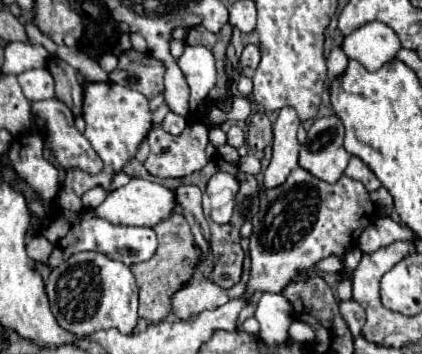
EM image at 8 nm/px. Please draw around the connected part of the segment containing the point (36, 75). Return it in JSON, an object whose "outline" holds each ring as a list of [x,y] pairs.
{"outline":[[[29,69],[17,75],[17,81],[23,89],[23,95],[29,101],[41,101],[41,99],[51,99],[55,97],[53,91],[53,77],[47,69]]]}

